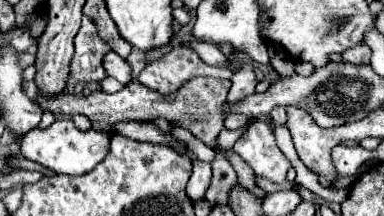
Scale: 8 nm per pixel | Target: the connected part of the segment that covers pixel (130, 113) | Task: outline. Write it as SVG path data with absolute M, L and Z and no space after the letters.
M194 77L184 87L180 87L172 95L162 95L140 81L130 81L122 91L118 93L104 93L104 91L94 91L88 97L86 95L70 95L64 93L60 99L48 99L44 103L44 111L52 111L54 115L86 115L94 129L98 131L112 131L112 125L118 121L154 121L158 117L166 121L176 121L188 131L192 131L198 139L202 139L208 147L218 151L218 133L222 131L222 121L224 113L218 109L226 101L228 89L232 81L230 79L216 79L216 77Z

